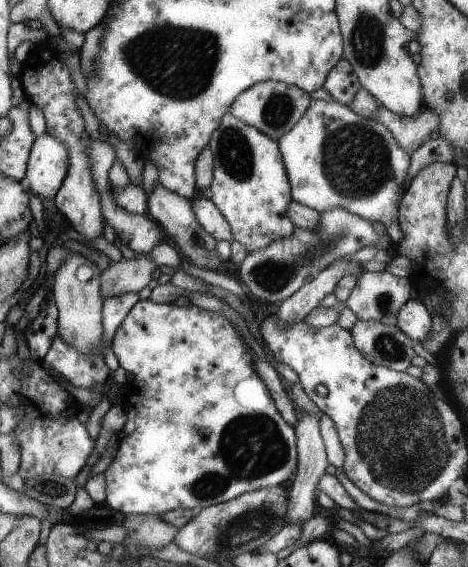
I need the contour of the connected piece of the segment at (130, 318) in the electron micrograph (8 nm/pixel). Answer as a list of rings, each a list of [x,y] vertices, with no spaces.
[[[150,299],[138,300],[128,315],[122,320],[113,340],[110,341],[109,350],[115,355],[119,365],[129,375],[126,397],[123,399],[123,407],[126,420],[118,435],[118,447],[116,454],[104,472],[105,477],[105,504],[112,512],[120,512],[125,515],[158,515],[173,509],[204,509],[211,505],[222,503],[240,496],[244,492],[254,491],[262,487],[274,487],[284,483],[296,467],[296,450],[294,449],[294,433],[292,425],[281,416],[269,393],[268,387],[262,381],[255,369],[254,354],[242,339],[238,330],[229,319],[226,319],[218,311],[204,311],[196,305],[176,306],[174,303],[157,303]]]

